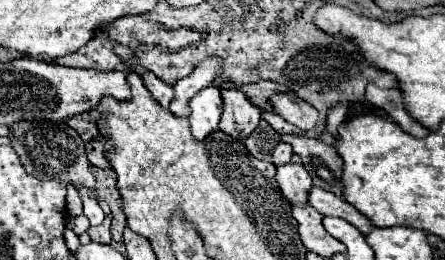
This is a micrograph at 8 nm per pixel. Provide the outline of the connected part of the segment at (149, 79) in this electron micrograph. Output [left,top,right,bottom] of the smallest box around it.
[142,71,174,109]

